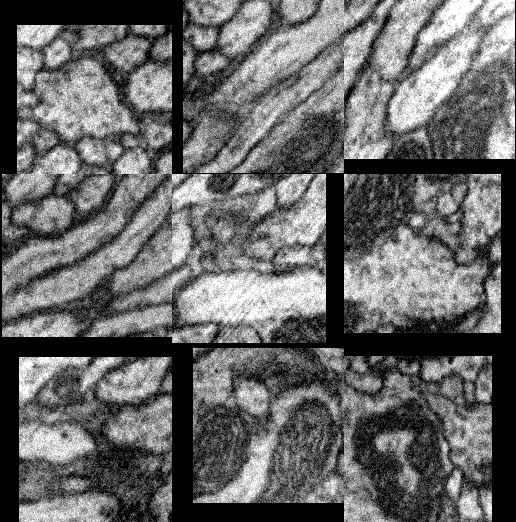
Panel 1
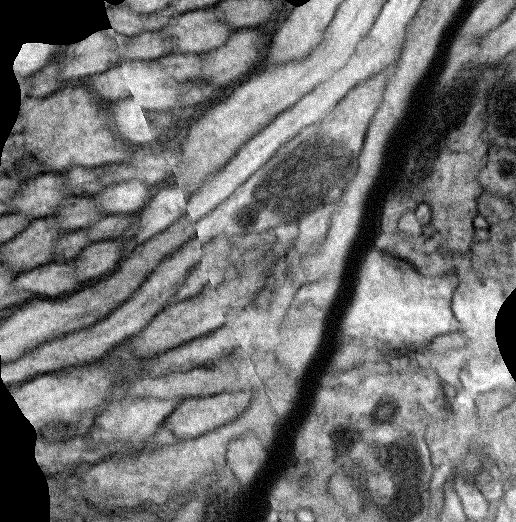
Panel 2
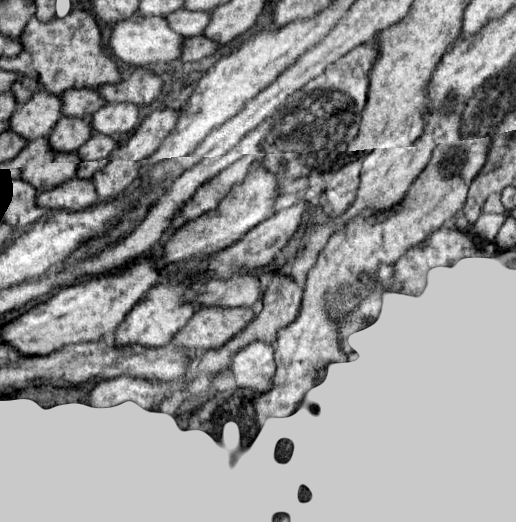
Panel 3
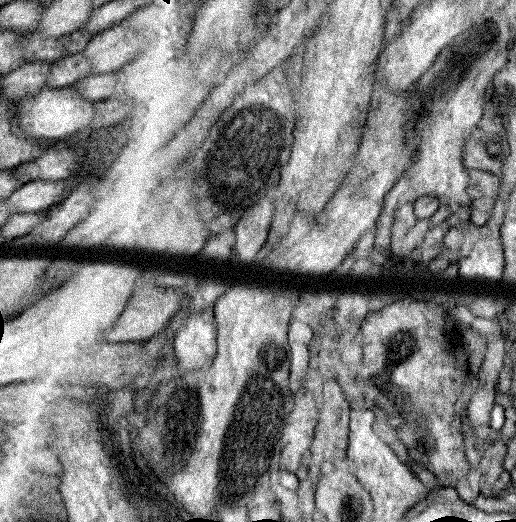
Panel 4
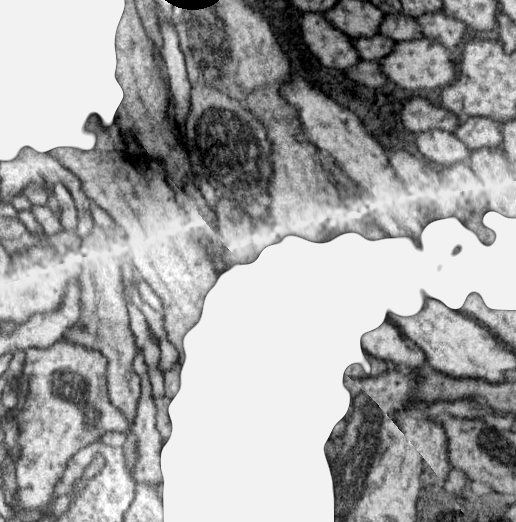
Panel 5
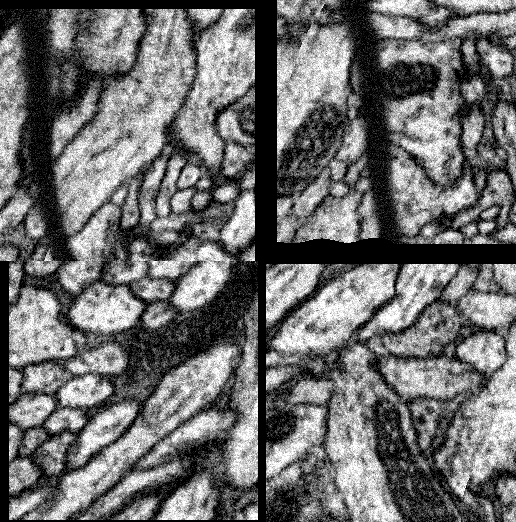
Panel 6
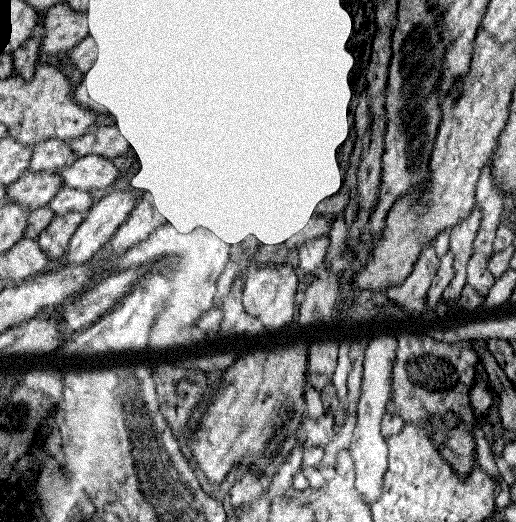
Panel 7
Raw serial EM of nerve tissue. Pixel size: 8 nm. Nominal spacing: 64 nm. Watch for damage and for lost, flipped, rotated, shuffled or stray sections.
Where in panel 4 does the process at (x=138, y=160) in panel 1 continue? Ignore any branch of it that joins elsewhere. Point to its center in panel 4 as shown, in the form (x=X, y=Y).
(x=36, y=196)

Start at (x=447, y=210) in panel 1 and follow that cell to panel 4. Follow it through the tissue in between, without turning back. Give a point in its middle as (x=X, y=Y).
(x=405, y=220)

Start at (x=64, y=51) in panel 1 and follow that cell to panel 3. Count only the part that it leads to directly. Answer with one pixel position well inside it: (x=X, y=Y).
(x=49, y=5)

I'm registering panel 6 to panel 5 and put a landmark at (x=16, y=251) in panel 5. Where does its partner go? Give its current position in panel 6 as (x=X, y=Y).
(x=207, y=234)

